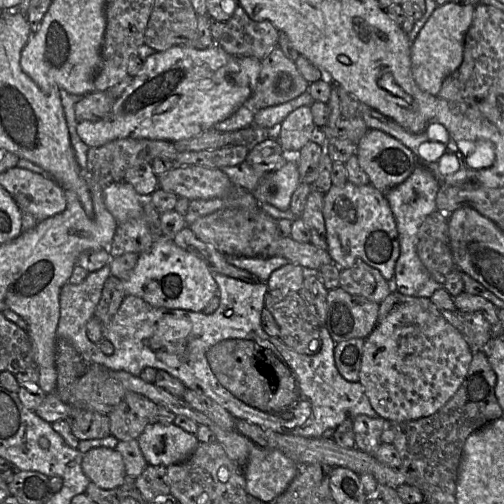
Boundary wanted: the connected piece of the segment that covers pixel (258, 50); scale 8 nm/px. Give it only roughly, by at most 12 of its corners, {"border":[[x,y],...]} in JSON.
{"border":[[238,4],[216,45],[262,60],[278,45],[268,20]]}

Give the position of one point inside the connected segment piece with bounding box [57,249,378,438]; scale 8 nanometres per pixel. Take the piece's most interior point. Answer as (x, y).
(227, 356)

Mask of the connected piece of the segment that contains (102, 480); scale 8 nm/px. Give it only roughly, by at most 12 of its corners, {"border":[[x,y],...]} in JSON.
{"border":[[114,448],[90,449],[82,470],[106,490],[126,478],[123,457]]}

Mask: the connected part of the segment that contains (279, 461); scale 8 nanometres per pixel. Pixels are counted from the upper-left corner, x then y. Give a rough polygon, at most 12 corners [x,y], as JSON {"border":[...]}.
{"border":[[255,445],[245,464],[246,491],[273,503],[300,466]]}

